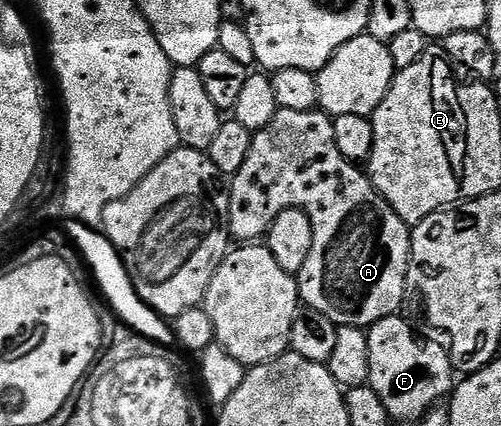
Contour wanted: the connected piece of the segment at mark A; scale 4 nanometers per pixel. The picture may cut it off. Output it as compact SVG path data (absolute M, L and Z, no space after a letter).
M278 109L271 125L267 125L262 131L253 132L251 141L251 150L247 152L247 161L243 161L243 169L239 173L231 176L229 188L229 233L234 240L242 244L249 245L254 242L253 223L262 223L268 225L283 213L283 209L299 209L307 213L311 221L313 230L313 240L311 241L311 253L307 253L307 261L303 261L303 269L299 273L299 299L305 307L315 309L323 313L323 317L331 317L331 321L338 327L359 327L368 329L373 324L386 319L388 315L398 314L402 309L401 302L407 299L407 280L409 278L409 240L411 238L410 224L404 223L387 205L385 198L378 193L373 187L373 180L358 164L351 162L343 153L339 153L339 145L335 145L335 129L333 128L333 119L326 115L320 109L312 111L296 111L295 109Z

